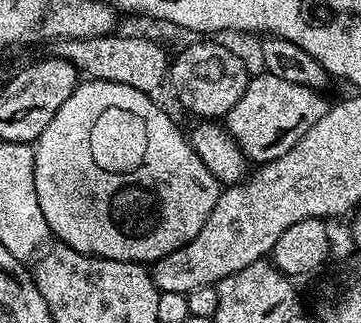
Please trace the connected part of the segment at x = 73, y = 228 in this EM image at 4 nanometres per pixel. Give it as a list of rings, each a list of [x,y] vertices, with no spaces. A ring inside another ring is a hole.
[[[109,80],[80,81],[75,87],[73,96],[57,108],[57,116],[49,120],[45,132],[41,132],[39,141],[35,147],[35,179],[37,180],[37,200],[41,200],[41,212],[47,221],[47,229],[55,234],[60,243],[73,248],[82,254],[93,254],[96,258],[112,258],[122,262],[138,262],[150,264],[159,261],[160,258],[169,256],[177,248],[181,248],[186,242],[191,242],[193,236],[201,232],[205,220],[209,220],[209,212],[213,212],[213,204],[217,204],[221,193],[221,183],[205,168],[201,156],[197,156],[195,149],[191,147],[190,137],[179,131],[179,126],[154,102],[151,94],[141,92],[129,84],[117,84]]]

